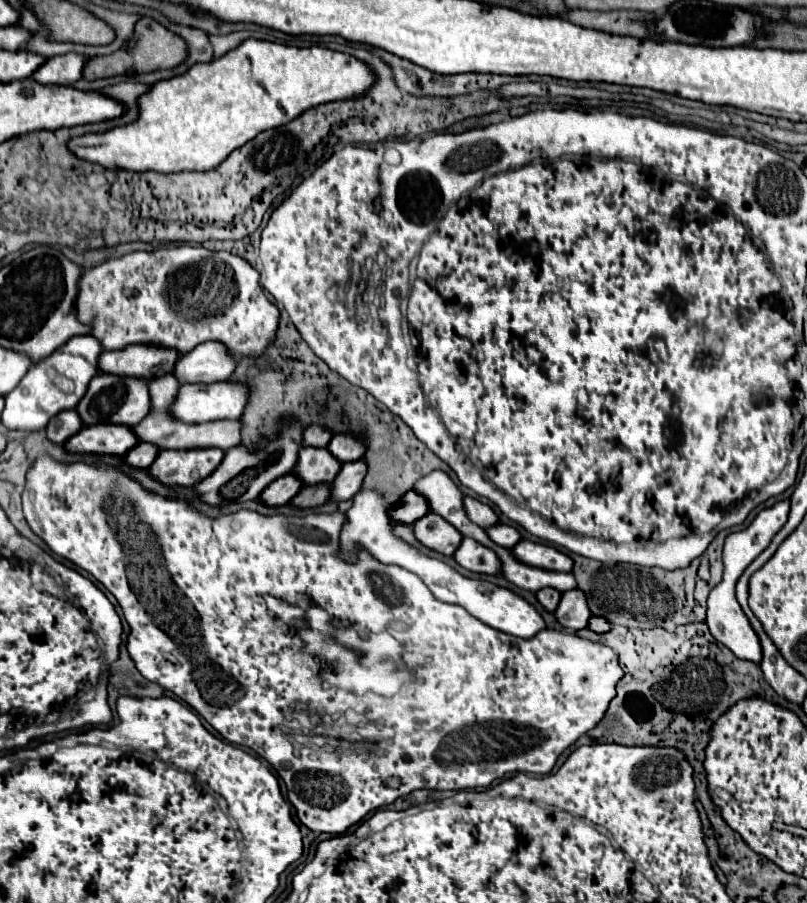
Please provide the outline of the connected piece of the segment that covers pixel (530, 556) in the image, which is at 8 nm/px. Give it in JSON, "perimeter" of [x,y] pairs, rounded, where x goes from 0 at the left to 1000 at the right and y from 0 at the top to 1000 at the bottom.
{"perimeter":[[[646,598],[646,600],[641,600],[641,605],[633,607],[633,614],[646,625],[670,629],[670,631],[708,633],[708,629],[710,629],[710,620],[703,614],[698,614],[698,611],[683,607],[683,605],[668,602],[668,600]]]}

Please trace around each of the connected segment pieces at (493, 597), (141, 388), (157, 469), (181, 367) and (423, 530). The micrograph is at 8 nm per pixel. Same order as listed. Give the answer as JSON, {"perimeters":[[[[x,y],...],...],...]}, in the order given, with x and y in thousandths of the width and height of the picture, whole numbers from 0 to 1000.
{"perimeters":[[[[447,543],[437,551],[437,560],[430,565],[428,571],[430,571],[430,576],[428,576],[428,583],[423,585],[423,596],[420,596],[423,598],[420,616],[428,622],[442,622],[442,611],[450,607],[457,614],[462,614],[462,618],[467,618],[472,625],[497,627],[497,629],[517,636],[542,664],[574,671],[584,682],[589,682],[591,687],[601,689],[603,693],[608,693],[613,698],[621,698],[633,704],[660,707],[665,700],[670,700],[675,695],[670,680],[656,667],[651,667],[646,660],[636,658],[628,651],[618,651],[608,645],[601,645],[601,642],[576,640],[569,633],[564,633],[559,627],[517,611],[512,605],[507,605],[499,598],[494,598],[492,594],[487,594],[487,583],[482,576],[482,560],[472,554],[472,547],[467,547],[462,543]]],[[[120,414],[115,423],[110,423],[110,432],[105,434],[105,441],[93,450],[95,458],[100,458],[103,472],[118,472],[118,470],[150,470],[150,472],[167,472],[185,458],[185,425],[172,419],[152,419],[140,414]]],[[[271,496],[252,498],[204,498],[185,516],[187,529],[202,538],[239,538],[257,529],[276,509]]],[[[254,379],[217,401],[214,416],[222,425],[279,423],[291,410],[291,396],[274,379]]],[[[529,569],[522,576],[517,576],[512,580],[512,589],[524,605],[549,616],[561,616],[566,605],[574,598],[574,594],[566,587],[561,587],[561,583],[551,578],[549,574],[544,574],[542,569]]]]}

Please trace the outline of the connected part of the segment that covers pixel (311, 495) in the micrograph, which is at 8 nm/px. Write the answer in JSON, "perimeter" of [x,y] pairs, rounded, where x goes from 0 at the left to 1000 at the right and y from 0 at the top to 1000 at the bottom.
{"perimeter":[[[398,536],[398,538],[375,538],[368,549],[361,554],[361,560],[366,563],[393,563],[398,558],[405,556],[408,551],[408,536]]]}

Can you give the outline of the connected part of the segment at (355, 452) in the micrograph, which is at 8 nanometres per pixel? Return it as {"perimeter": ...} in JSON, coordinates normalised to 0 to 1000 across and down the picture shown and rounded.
{"perimeter":[[[420,481],[420,483],[413,483],[413,485],[410,485],[405,498],[408,498],[423,514],[428,514],[428,512],[447,509],[447,505],[450,505],[450,501],[452,501],[452,494],[450,494],[442,485],[437,485],[437,483],[430,485],[430,483]]]}

